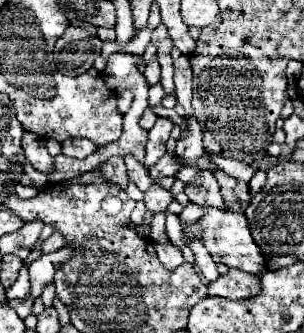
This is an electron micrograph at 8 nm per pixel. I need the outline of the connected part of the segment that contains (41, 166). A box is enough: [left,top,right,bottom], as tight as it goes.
[23,132,53,176]

